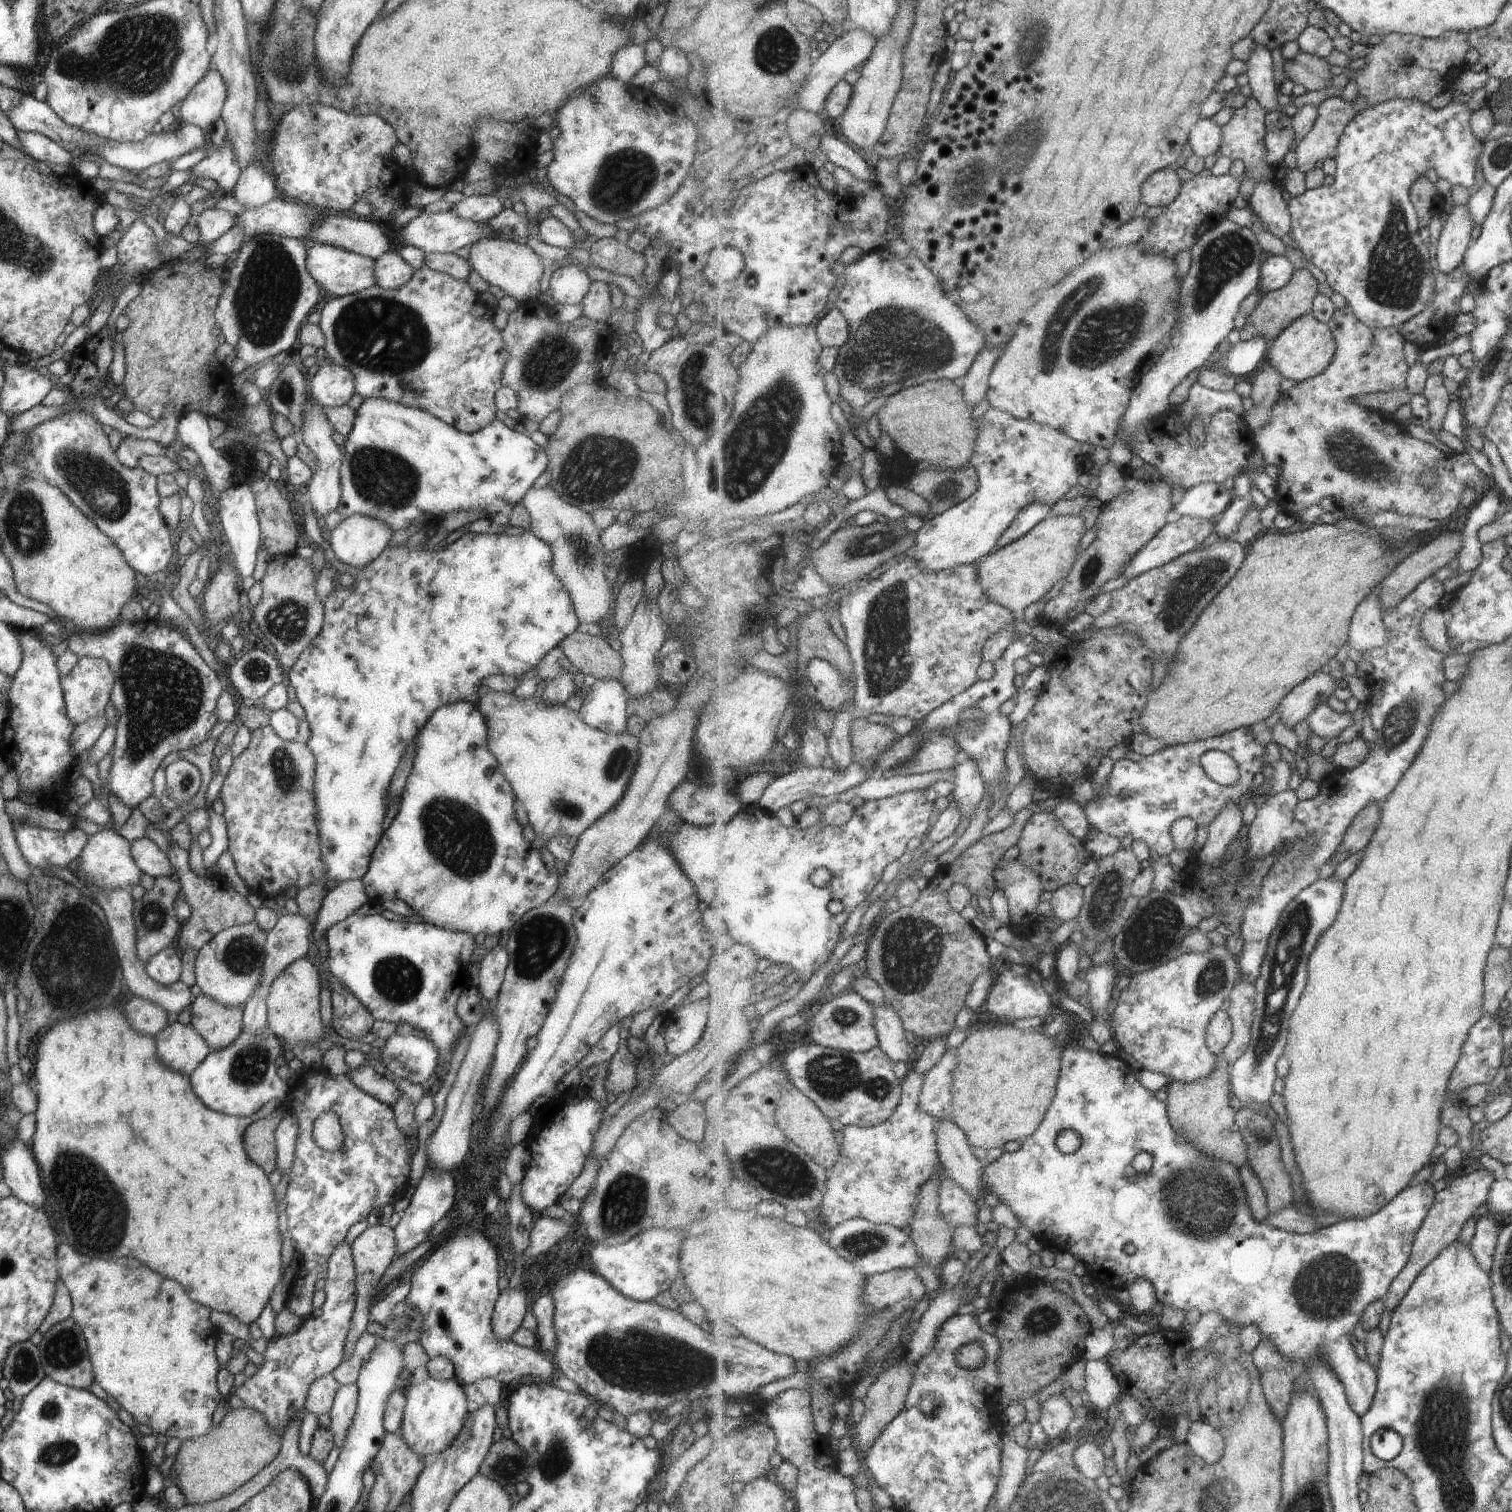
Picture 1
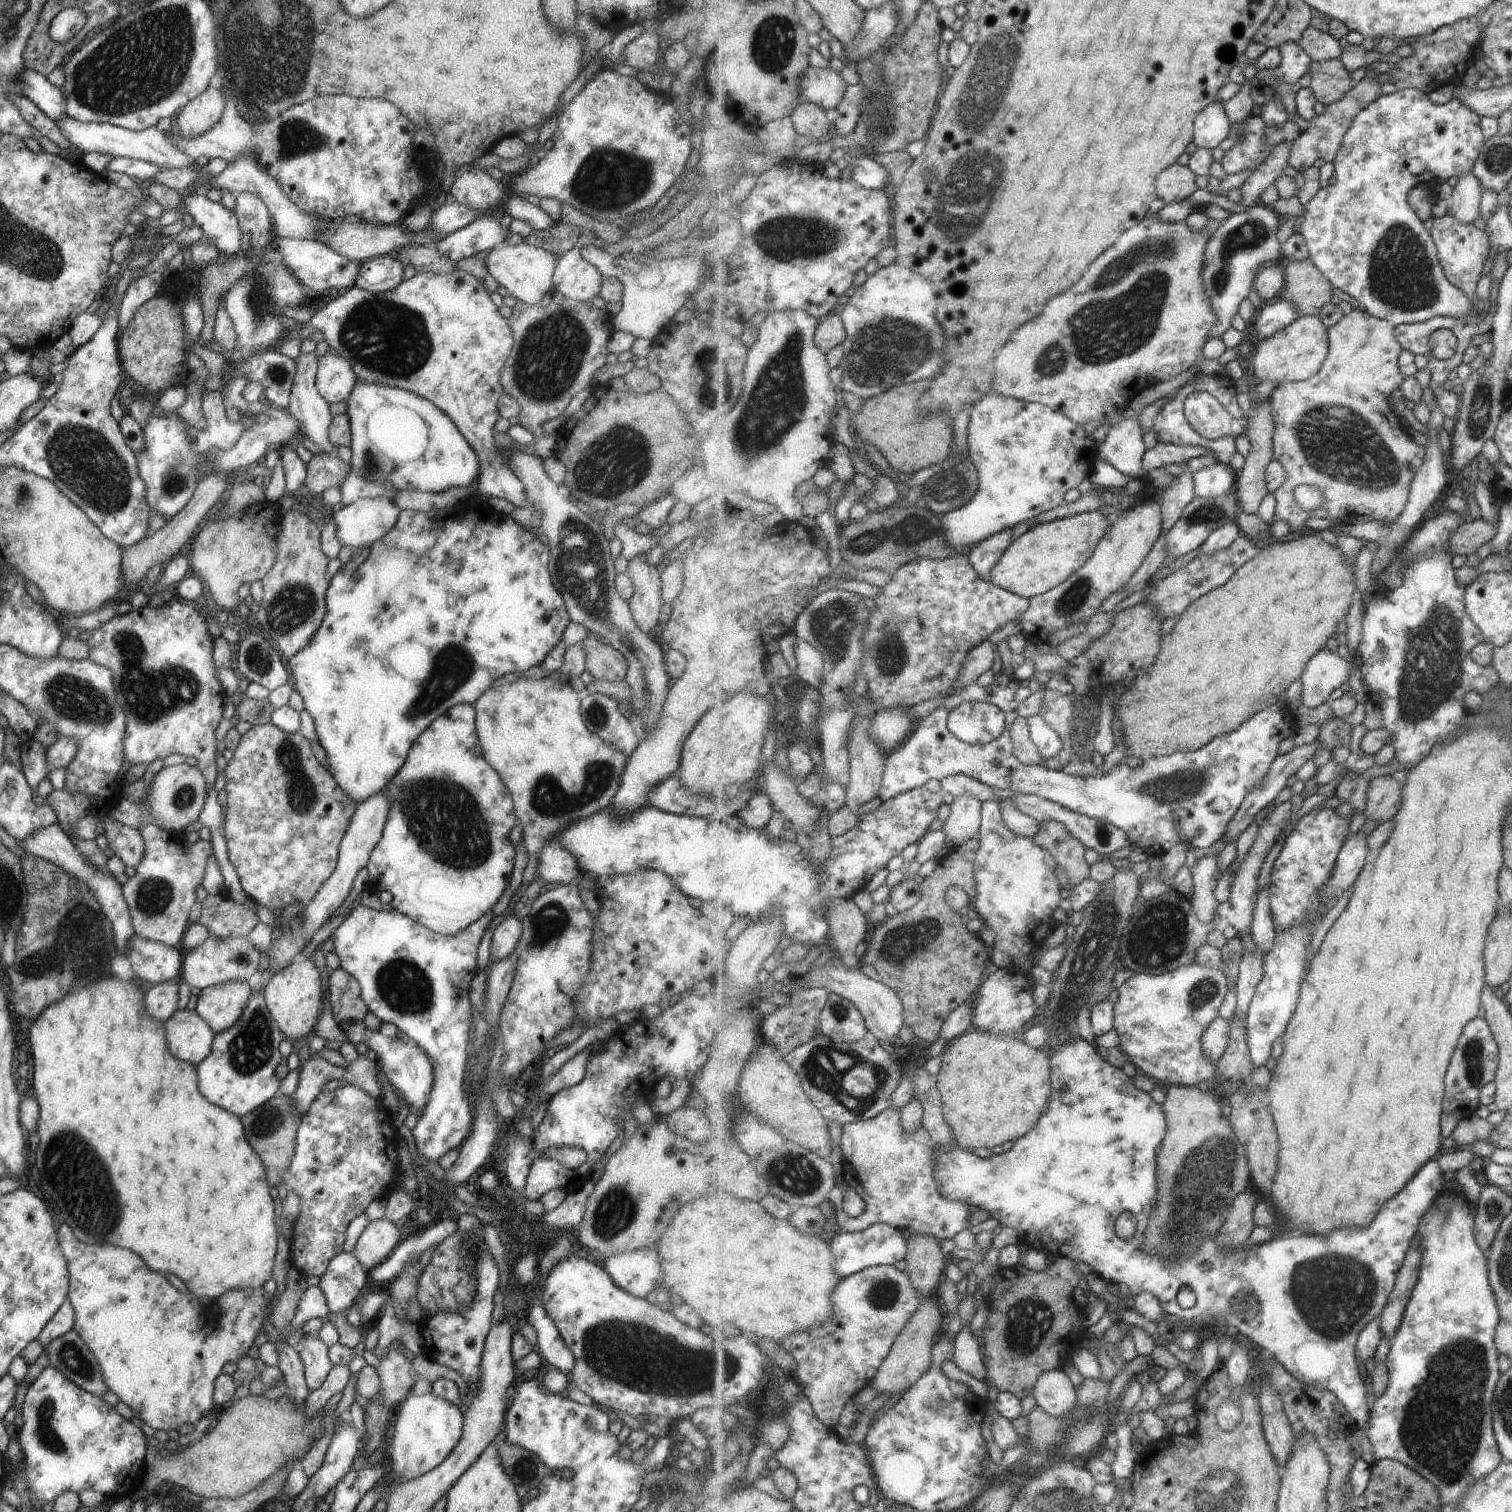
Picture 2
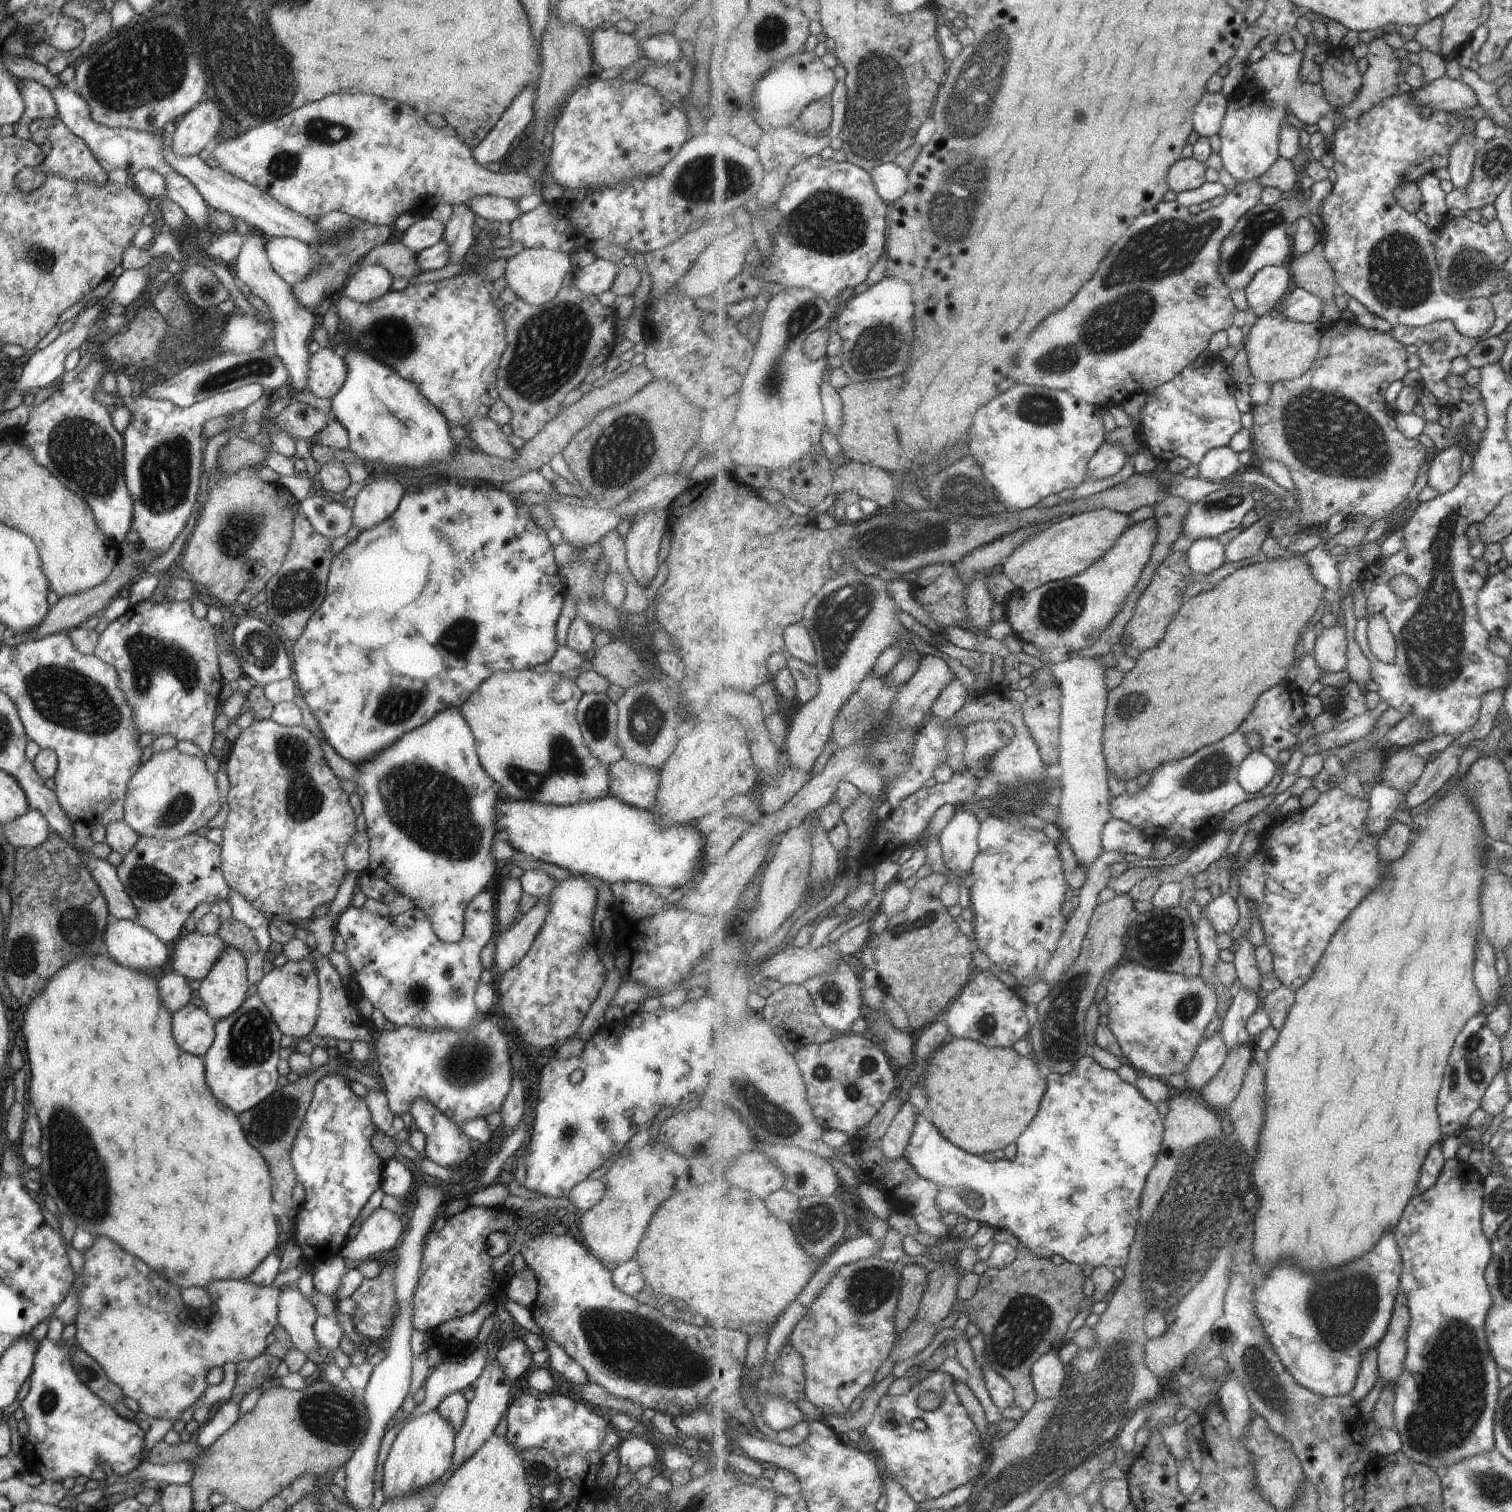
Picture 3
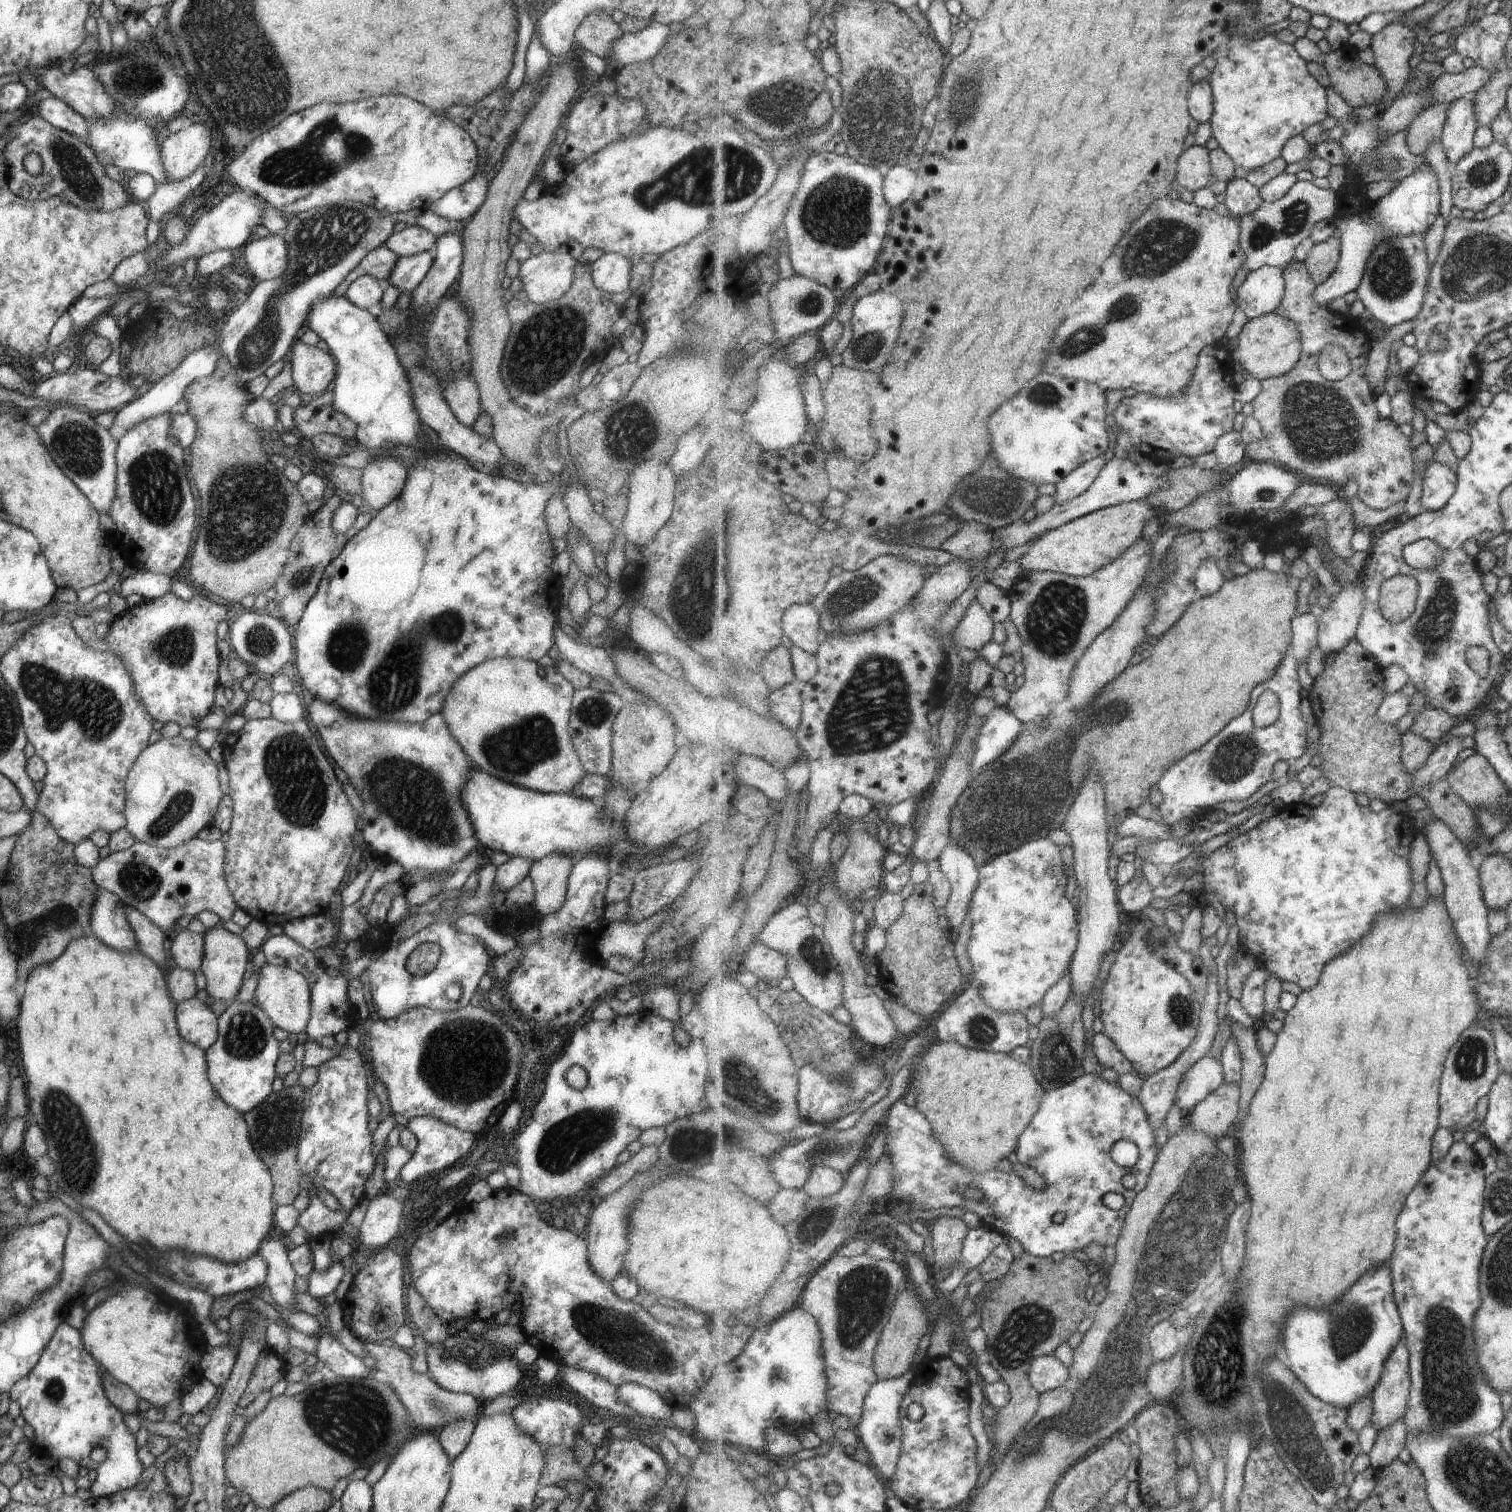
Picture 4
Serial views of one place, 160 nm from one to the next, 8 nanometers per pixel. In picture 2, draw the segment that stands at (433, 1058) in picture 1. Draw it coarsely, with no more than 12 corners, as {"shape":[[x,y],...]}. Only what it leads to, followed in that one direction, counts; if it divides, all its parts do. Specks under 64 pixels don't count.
{"shape":[[338,1023],[345,1041],[365,1044],[411,1114],[427,1105],[432,1064],[415,1042]]}

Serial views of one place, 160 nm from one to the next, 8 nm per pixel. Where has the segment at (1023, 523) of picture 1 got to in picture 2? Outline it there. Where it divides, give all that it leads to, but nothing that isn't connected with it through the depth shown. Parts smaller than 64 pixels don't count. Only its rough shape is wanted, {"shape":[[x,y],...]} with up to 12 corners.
{"shape":[[1011,529],[979,543],[967,554],[982,579],[992,570],[1009,548]]}

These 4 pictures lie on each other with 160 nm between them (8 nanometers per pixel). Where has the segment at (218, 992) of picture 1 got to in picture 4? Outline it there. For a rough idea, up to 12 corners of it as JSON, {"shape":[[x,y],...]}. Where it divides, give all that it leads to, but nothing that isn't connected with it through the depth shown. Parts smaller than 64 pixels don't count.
{"shape":[[179,928],[170,934],[177,967],[194,972],[203,956],[201,933]]}

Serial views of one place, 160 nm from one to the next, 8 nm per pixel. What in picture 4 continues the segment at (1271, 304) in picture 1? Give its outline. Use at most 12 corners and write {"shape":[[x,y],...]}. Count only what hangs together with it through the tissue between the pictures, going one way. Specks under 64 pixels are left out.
{"shape":[[1335,235],[1310,245],[1305,264],[1318,285],[1340,261],[1342,240]]}

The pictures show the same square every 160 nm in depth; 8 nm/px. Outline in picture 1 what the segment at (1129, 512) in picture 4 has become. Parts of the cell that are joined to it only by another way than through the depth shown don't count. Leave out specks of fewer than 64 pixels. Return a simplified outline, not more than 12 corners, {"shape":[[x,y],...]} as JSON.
{"shape":[[1050,516],[978,563],[985,594],[1023,622],[1067,579],[1085,520]]}

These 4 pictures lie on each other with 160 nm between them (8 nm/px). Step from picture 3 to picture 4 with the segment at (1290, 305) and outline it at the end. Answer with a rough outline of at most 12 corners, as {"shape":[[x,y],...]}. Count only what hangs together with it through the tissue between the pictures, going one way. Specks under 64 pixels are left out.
{"shape":[[1429,165],[1338,222],[1342,251],[1314,290],[1328,305],[1361,286],[1387,239],[1425,236],[1441,210]]}

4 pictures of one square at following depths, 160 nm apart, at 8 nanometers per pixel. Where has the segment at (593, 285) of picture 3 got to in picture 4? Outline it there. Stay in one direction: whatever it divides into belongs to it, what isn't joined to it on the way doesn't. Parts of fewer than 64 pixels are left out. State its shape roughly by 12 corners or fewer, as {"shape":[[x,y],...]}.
{"shape":[[603,253],[588,265],[593,284],[617,294],[628,289],[629,260]]}

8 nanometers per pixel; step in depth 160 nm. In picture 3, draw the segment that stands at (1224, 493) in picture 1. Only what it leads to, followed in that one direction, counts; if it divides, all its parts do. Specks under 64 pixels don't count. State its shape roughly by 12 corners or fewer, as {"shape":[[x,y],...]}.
{"shape":[[1231,446],[1211,450],[1198,477],[1225,482],[1244,469]]}

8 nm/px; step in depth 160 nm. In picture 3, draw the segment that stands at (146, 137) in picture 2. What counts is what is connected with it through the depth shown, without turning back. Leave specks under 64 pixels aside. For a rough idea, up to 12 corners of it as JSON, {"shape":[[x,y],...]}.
{"shape":[[197,155],[161,156],[207,206],[264,236],[317,240],[315,221]]}

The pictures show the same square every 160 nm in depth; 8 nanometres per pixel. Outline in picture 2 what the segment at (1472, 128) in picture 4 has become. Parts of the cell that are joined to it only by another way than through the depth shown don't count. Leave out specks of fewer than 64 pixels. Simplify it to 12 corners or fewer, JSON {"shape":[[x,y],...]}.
{"shape":[[1474,171],[1463,173],[1449,197],[1462,223],[1481,214],[1483,188]]}

